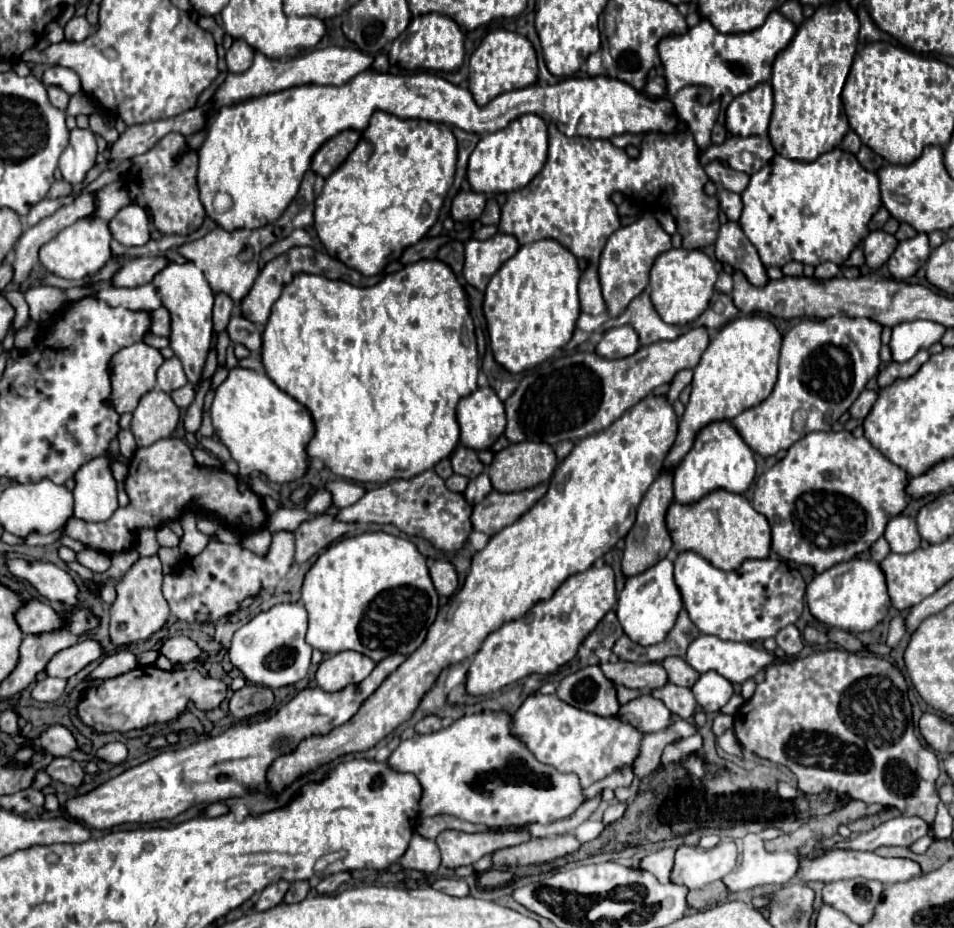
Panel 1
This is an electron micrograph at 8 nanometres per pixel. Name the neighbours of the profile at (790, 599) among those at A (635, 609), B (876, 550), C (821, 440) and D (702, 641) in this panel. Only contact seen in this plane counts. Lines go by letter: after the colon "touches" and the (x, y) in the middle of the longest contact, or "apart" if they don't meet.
A: touches (676, 583)
B: apart
C: touches (789, 562)
D: touches (728, 640)

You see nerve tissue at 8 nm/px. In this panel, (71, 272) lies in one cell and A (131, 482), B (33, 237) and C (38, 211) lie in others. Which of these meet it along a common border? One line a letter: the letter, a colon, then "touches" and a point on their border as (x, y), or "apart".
A: apart
B: touches (57, 234)
C: apart

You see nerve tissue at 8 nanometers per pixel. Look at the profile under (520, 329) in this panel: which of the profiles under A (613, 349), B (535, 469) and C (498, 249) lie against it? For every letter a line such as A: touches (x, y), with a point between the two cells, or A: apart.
A: apart
B: apart
C: touches (500, 267)

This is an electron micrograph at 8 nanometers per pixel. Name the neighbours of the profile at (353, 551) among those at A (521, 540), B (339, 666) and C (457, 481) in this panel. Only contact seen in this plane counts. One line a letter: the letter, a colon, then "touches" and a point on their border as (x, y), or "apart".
A: touches (427, 632)
B: touches (356, 652)
C: apart

